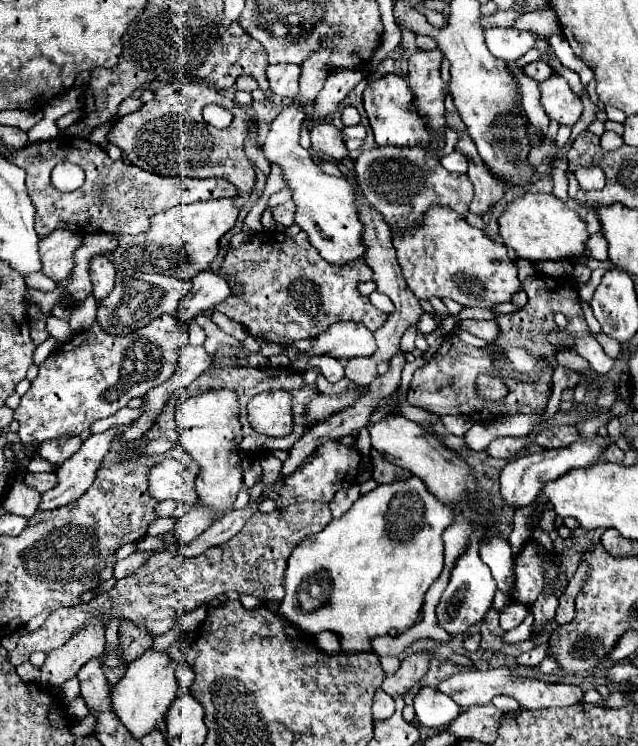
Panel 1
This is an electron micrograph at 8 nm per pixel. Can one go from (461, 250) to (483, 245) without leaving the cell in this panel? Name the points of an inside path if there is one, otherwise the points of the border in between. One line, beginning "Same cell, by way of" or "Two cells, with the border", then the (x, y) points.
Same cell, by way of (472, 245)

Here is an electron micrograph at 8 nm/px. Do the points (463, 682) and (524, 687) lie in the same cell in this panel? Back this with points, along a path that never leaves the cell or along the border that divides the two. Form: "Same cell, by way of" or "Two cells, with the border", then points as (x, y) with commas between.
Same cell, by way of (464, 682)

